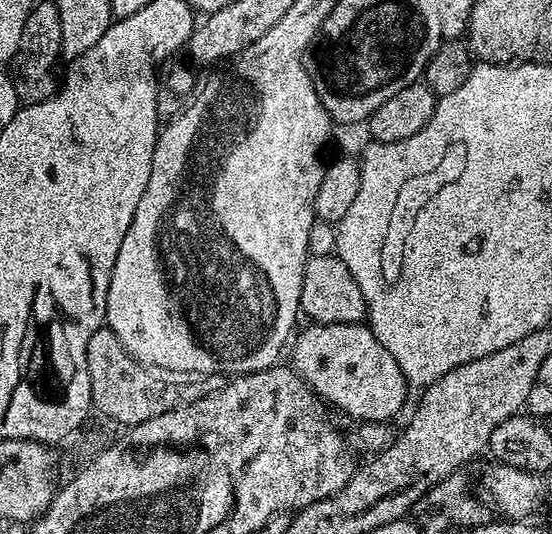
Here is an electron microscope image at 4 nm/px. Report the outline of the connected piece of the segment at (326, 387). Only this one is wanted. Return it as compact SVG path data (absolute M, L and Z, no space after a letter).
M366 323L358 324L315 324L300 338L296 339L295 361L293 367L295 373L318 395L320 399L330 405L336 404L343 412L356 416L359 422L380 422L379 420L391 420L403 408L407 400L407 388L409 381L397 366L397 358L385 350L370 327Z

